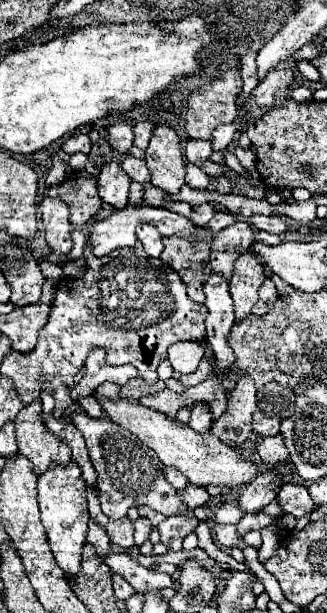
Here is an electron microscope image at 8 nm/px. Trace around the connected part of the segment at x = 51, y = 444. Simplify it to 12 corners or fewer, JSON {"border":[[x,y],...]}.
{"border":[[42,404],[16,416],[18,452],[36,476],[68,466],[70,450],[42,424]]}

